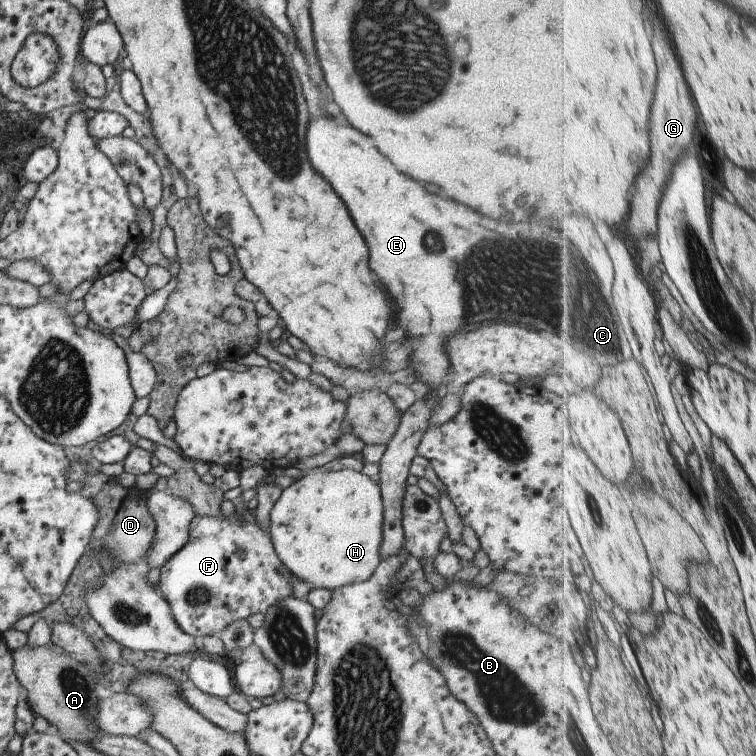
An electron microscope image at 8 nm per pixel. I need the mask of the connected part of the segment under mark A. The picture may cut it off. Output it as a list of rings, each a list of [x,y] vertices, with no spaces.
[[[25,644],[22,648],[18,648],[18,650],[12,652],[12,658],[14,662],[14,674],[16,674],[16,678],[22,688],[26,688],[28,691],[27,703],[30,705],[35,716],[40,716],[48,724],[56,726],[61,732],[64,742],[68,742],[68,744],[70,744],[69,742],[77,742],[78,744],[83,744],[86,747],[94,749],[92,742],[98,741],[98,736],[103,735],[103,733],[98,730],[98,726],[94,722],[100,698],[98,698],[96,693],[98,680],[91,669],[79,657],[71,656],[51,644],[42,647]]]

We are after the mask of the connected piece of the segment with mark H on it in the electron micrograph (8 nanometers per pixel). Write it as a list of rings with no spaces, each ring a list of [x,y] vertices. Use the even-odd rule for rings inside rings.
[[[345,469],[326,472],[318,470],[306,474],[290,484],[270,512],[270,540],[276,556],[290,573],[312,589],[334,592],[346,584],[358,584],[372,578],[380,562],[380,542],[384,526],[384,506],[380,486],[373,477]]]

